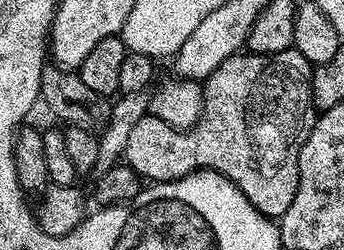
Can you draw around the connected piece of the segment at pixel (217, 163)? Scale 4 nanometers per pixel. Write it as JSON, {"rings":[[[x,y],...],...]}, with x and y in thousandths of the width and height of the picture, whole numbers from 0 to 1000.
{"rings":[[[855,192],[802,200],[791,216],[683,216],[587,332],[590,444],[549,528],[448,480],[404,492],[375,572],[378,664],[404,692],[407,716],[442,732],[500,728],[549,704],[564,680],[628,680],[677,732],[773,872],[820,872],[828,848],[840,848],[852,784],[863,784],[869,612],[898,528],[916,508],[922,444],[904,368],[907,276],[904,252]]]}

